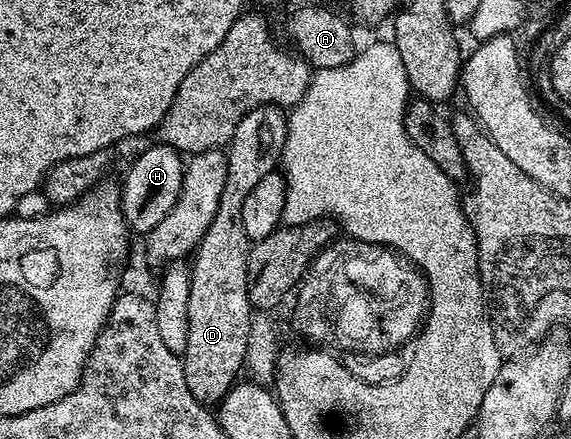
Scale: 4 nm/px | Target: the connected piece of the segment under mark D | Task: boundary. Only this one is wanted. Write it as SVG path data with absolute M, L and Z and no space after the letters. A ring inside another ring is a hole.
M258 106L237 124L225 151L226 179L216 216L192 255L188 344L180 357L188 392L207 408L217 407L230 387L239 381L238 373L242 374L245 367L252 319L248 300L248 256L252 243L248 232L244 232L244 200L248 200L248 192L252 192L264 176L275 173L281 163L288 136L287 117L287 111L281 106Z

